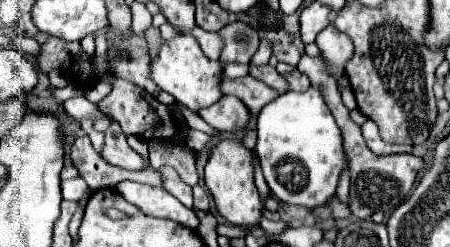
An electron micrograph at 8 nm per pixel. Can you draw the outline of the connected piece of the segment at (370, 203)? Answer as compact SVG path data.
M302 55L300 63L298 63L298 71L304 71L310 79L312 85L320 87L320 91L324 91L324 101L328 105L328 109L332 111L342 137L344 137L344 149L350 161L350 211L352 215L356 215L358 219L368 219L374 211L394 211L400 203L404 203L410 197L410 189L420 173L420 169L424 167L424 157L416 157L412 153L402 153L402 155L388 155L388 157L380 157L374 155L366 145L364 145L364 137L360 133L360 127L348 117L348 109L344 107L342 99L340 99L340 89L336 79L332 77L332 73L328 71L326 63L322 57L310 57L310 55Z

